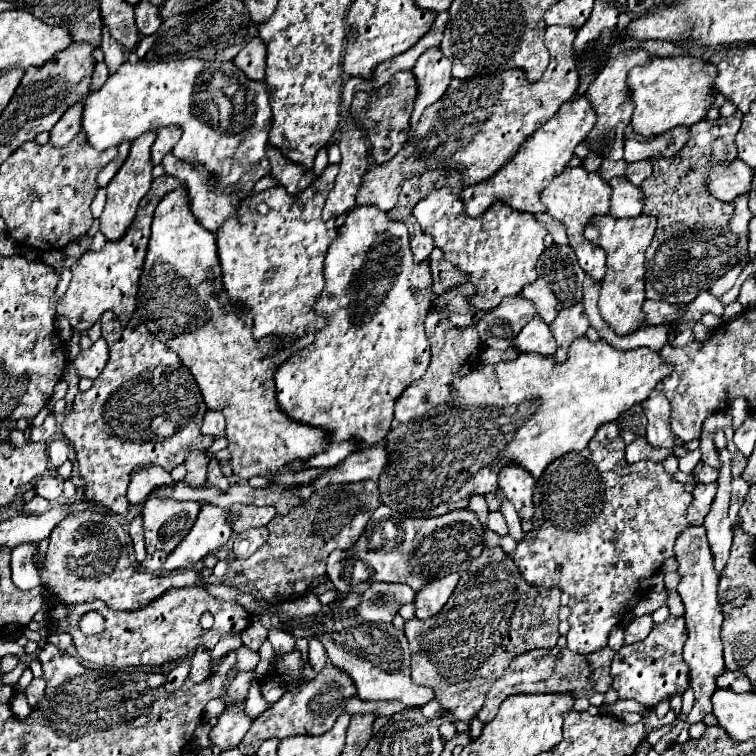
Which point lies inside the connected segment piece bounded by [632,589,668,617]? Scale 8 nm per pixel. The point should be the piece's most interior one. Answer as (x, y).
(647, 606)

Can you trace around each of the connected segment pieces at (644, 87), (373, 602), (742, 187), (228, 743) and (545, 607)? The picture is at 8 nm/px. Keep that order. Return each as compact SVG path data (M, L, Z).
M696 56L678 58L650 58L648 64L636 66L628 72L628 88L634 100L632 128L634 132L650 138L660 136L680 124L694 124L706 118L708 108L714 104L716 66Z
M374 582L364 594L356 612L370 622L392 622L402 604L414 602L416 592L404 584L382 584Z
M738 158L730 164L716 164L710 168L706 178L706 190L724 202L730 202L742 192L748 192L748 186L752 182L752 168L748 168Z
M228 710L218 718L216 726L212 726L210 744L222 750L238 746L240 738L244 738L250 724L252 724L252 718L248 718L244 710Z
M488 548L476 562L470 562L468 570L460 576L458 586L448 600L448 606L434 614L428 620L406 620L404 634L410 642L412 652L412 680L416 684L428 686L434 690L436 700L452 712L460 722L470 724L472 718L478 716L486 700L486 692L490 686L504 674L512 658L536 650L536 648L554 648L558 640L558 610L560 610L560 590L532 590L528 582L524 582L520 570L512 558L500 548Z

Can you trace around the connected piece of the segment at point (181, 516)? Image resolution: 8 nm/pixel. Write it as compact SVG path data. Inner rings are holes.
M146 500L144 502L144 540L146 550L172 552L192 530L200 504L176 500Z

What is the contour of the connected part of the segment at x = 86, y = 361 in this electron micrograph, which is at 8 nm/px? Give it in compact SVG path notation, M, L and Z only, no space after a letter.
M100 338L88 350L82 350L74 360L72 366L80 378L96 378L108 360L108 344Z

